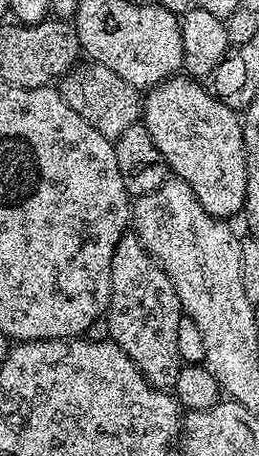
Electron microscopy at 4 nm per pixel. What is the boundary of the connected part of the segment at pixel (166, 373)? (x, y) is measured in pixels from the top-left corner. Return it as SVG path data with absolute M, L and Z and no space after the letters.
M124 234L121 242L117 242L117 250L113 254L111 267L111 301L107 307L105 318L109 322L111 341L141 370L141 374L155 388L174 389L177 374L183 369L181 354L177 354L177 326L185 315L181 302L177 298L177 290L173 282L165 274L165 270L145 250L145 246L134 234Z

